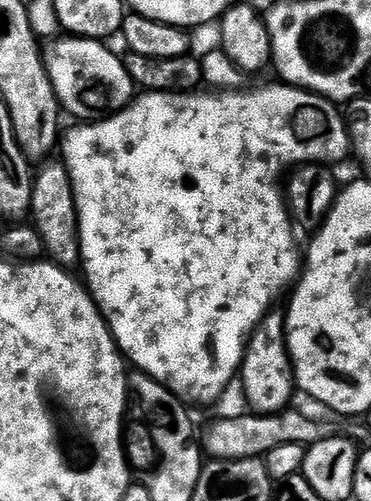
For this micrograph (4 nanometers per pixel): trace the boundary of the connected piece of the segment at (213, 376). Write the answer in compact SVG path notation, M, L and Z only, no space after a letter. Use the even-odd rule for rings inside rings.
M275 82L269 88L260 88L257 92L244 92L240 90L224 90L219 94L208 94L212 96L200 96L201 94L193 94L191 92L150 92L145 91L139 95L136 100L128 105L122 112L117 112L107 118L97 119L95 122L84 122L76 128L72 133L65 135L62 140L62 149L64 148L63 163L67 164L68 172L72 175L72 185L76 194L76 209L80 215L80 260L84 264L84 276L86 287L92 294L101 312L104 314L105 320L108 321L109 328L112 329L112 335L116 337L116 344L119 345L120 351L133 365L137 364L141 368L143 375L152 380L156 380L163 387L166 387L182 400L188 406L194 404L212 404L228 387L232 384L232 379L237 379L238 373L244 363L244 354L248 347L249 339L253 332L260 327L260 321L268 315L272 304L284 291L287 293L293 287L294 281L299 277L302 271L302 252L296 249L296 236L292 233L294 229L294 220L290 215L290 209L286 203L285 193L282 191L282 180L280 184L279 176L284 171L295 169L297 166L305 164L319 164L321 166L337 166L348 156L348 151L353 151L354 140L350 135L350 124L344 121L344 116L339 112L337 105L331 100L327 100L325 96L318 96L315 92L307 92L304 88L294 88L291 84L283 82ZM191 332L213 332L213 336L188 336Z

